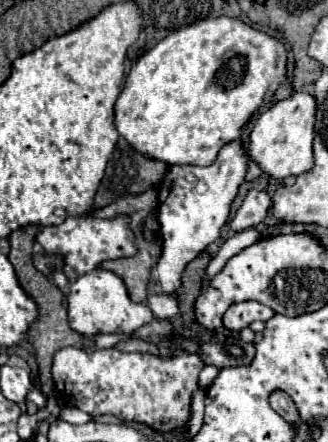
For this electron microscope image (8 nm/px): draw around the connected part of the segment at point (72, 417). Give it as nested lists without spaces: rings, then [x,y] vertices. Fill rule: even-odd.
[[[62,408],[60,414],[58,414],[58,418],[66,420],[66,422],[70,422],[70,424],[84,424],[84,422],[90,420],[90,416],[88,416],[86,412],[78,410],[78,408]]]

